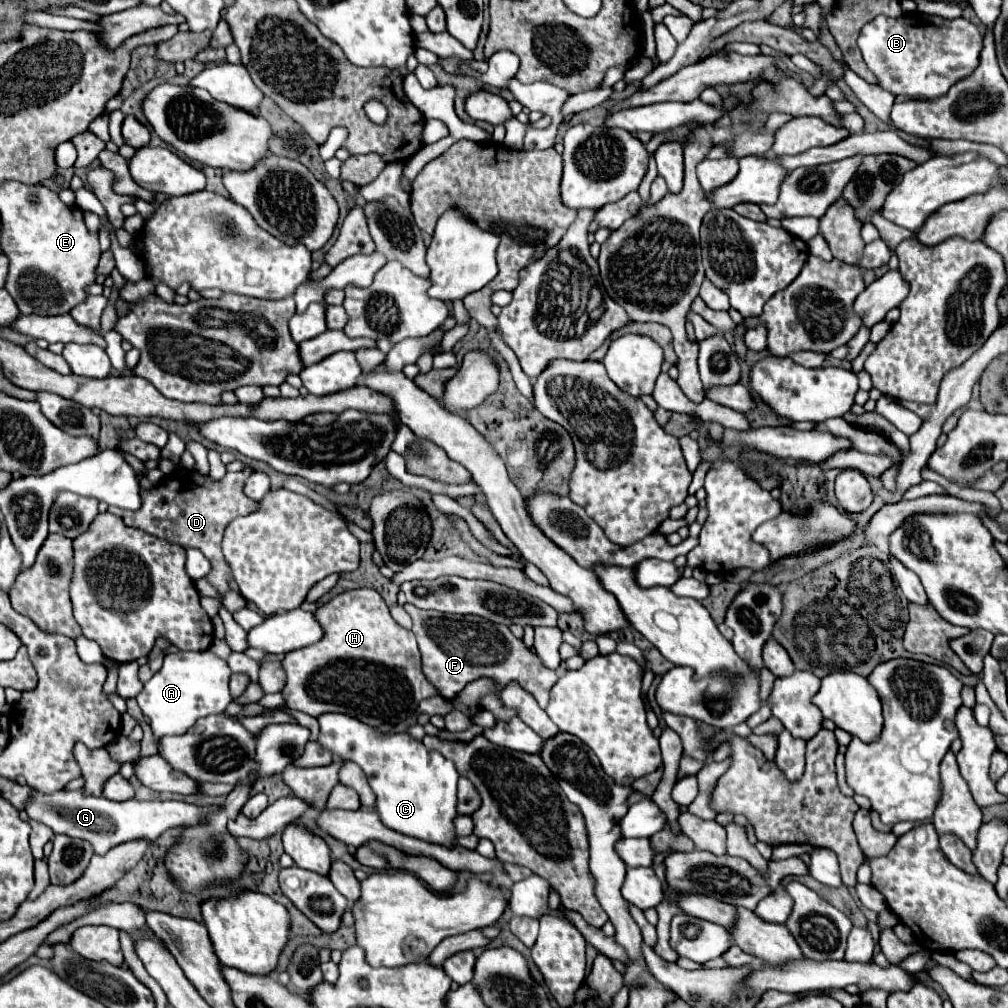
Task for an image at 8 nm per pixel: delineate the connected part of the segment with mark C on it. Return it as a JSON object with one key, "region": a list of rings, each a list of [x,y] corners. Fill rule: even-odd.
{"region":[[[325,713],[317,717],[321,733],[319,743],[341,759],[357,763],[375,793],[377,813],[383,825],[415,837],[427,843],[453,847],[455,829],[453,819],[457,817],[457,779],[459,773],[453,761],[441,757],[441,753],[429,753],[425,745],[407,733],[383,735],[369,725],[361,725],[355,717],[341,713]]]}

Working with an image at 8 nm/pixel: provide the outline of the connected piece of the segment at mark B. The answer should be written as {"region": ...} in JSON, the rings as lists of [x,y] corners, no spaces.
{"region":[[[919,11],[909,13],[907,17],[889,19],[885,15],[877,17],[875,21],[867,23],[859,35],[859,49],[863,53],[863,59],[867,67],[875,73],[879,79],[879,85],[895,95],[909,95],[909,97],[927,97],[935,99],[945,95],[951,85],[967,79],[979,65],[979,55],[983,49],[983,35],[979,29],[967,21],[967,19],[943,19],[937,15],[923,15]]]}

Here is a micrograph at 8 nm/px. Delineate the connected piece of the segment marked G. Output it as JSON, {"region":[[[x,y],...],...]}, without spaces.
{"region":[[[31,789],[31,797],[25,803],[25,811],[29,819],[47,825],[53,833],[61,833],[67,837],[75,837],[81,841],[91,843],[95,855],[105,855],[115,845],[127,843],[127,841],[139,841],[149,839],[155,841],[163,831],[173,827],[185,827],[195,825],[205,817],[205,813],[213,813],[217,809],[215,805],[209,807],[197,807],[181,801],[111,801],[105,797],[93,797],[87,795],[83,789],[59,789],[55,793],[43,793],[39,789]]]}

